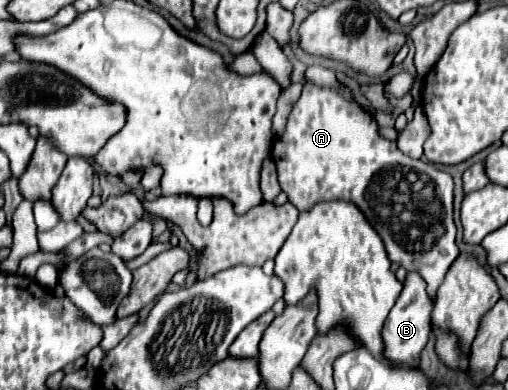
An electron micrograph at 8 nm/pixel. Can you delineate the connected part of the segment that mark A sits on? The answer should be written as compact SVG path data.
M312 82L304 84L300 98L294 102L284 132L272 144L272 160L278 170L278 184L286 192L288 202L298 210L308 210L320 200L350 200L354 202L376 228L384 240L386 252L392 262L398 262L410 272L418 272L426 282L426 292L430 298L436 296L448 266L460 254L456 246L456 226L454 226L454 182L452 176L436 170L432 164L408 158L396 146L378 134L376 120L366 114L360 106L346 100L338 88L316 86Z

